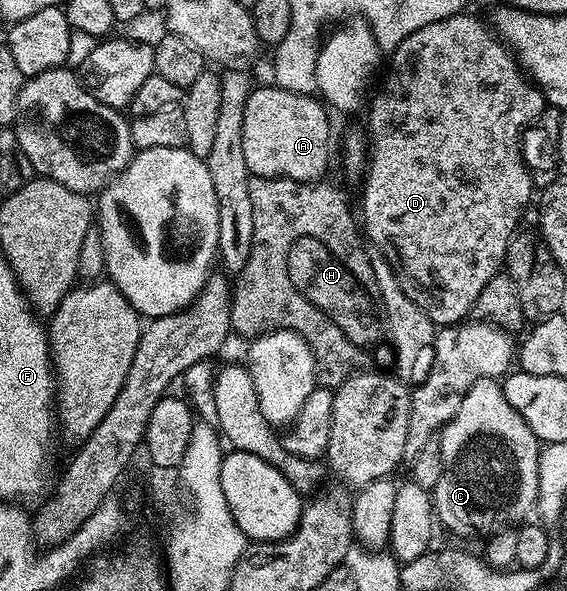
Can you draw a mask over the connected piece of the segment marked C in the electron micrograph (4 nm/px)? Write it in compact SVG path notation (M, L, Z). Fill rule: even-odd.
M479 380L474 382L474 386L470 386L470 390L462 398L462 406L458 406L454 418L450 418L450 422L440 429L438 439L442 454L442 474L438 474L438 486L430 489L430 495L432 497L432 510L439 527L441 524L446 531L453 532L456 536L491 538L529 519L528 511L530 514L535 509L536 500L539 498L539 460L542 444L536 439L534 430L530 430L530 426L526 426L522 414L518 414L518 410L514 410L514 406L510 406L510 402L506 402L504 389L496 380Z

